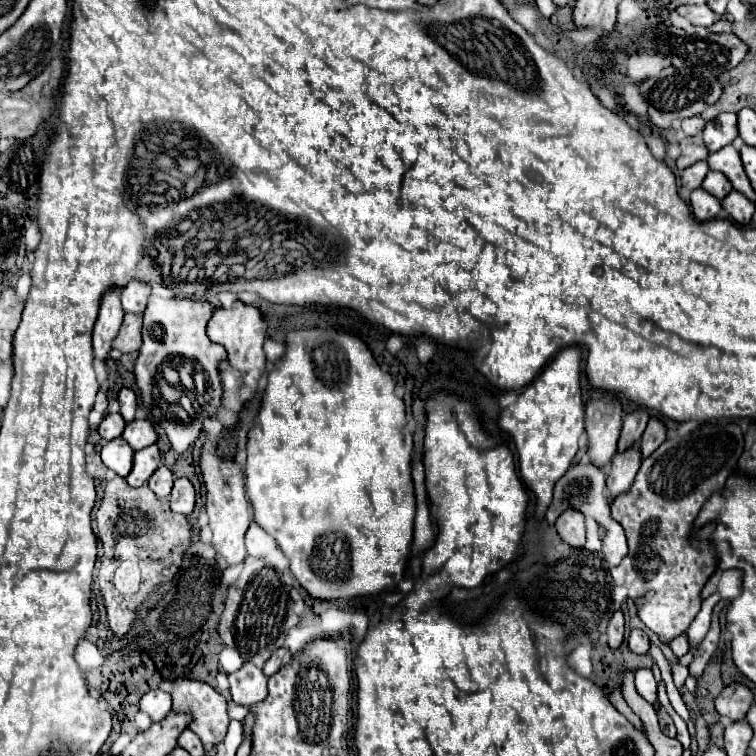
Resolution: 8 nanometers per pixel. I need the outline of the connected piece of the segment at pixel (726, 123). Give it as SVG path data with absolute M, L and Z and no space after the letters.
M721 114L707 122L703 130L703 140L709 152L717 152L723 146L731 144L739 136L737 132L737 114Z

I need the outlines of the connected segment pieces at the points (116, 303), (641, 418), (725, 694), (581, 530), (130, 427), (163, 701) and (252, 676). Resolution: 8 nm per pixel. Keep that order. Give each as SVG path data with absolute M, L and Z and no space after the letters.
M109 290L103 296L99 318L93 330L93 348L95 356L103 362L107 362L111 352L111 342L119 332L119 326L123 322L123 308L121 308L121 294L117 290Z
M645 408L633 410L623 418L623 430L621 430L621 438L619 438L619 452L623 452L625 448L629 448L631 444L635 444L649 420L649 412L645 412Z
M729 684L717 698L715 698L715 710L723 720L743 720L749 706L753 702L753 694L743 684Z
M573 508L565 510L557 522L555 528L559 536L573 548L583 548L585 546L585 518L581 512L573 512Z
M133 420L125 426L123 438L129 442L133 450L143 450L157 442L157 430L151 420Z
M149 690L141 696L139 708L151 716L153 722L159 722L171 712L171 694L165 690Z
M245 662L243 668L229 674L231 698L235 704L251 706L267 696L267 676L253 662Z

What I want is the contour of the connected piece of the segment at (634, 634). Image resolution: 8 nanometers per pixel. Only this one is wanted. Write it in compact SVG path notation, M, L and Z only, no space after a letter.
M631 630L629 648L635 654L647 654L649 652L649 638L647 638L647 634L643 630Z

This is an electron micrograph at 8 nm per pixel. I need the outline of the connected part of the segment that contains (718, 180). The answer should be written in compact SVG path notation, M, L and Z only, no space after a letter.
M709 172L707 176L705 176L705 180L703 180L703 184L701 184L709 194L713 194L715 198L719 198L719 200L723 200L731 190L733 190L733 186L729 184L729 180L721 174L721 172Z

